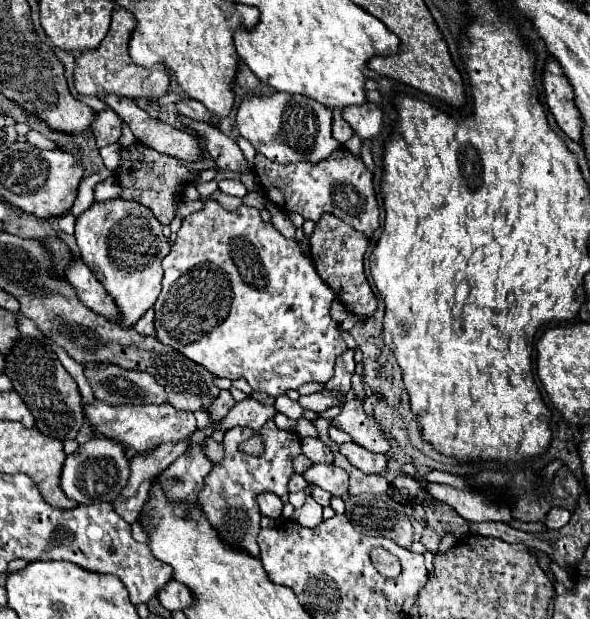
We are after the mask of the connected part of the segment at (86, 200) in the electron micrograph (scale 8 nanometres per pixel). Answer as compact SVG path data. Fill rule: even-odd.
M102 170L102 172L96 172L96 174L92 174L92 176L88 176L88 178L84 178L84 180L80 182L78 198L76 198L74 206L72 206L72 214L74 214L76 218L92 206L92 202L94 202L94 186L96 186L100 180L108 178L108 176L110 176L110 172L108 172L108 170Z

